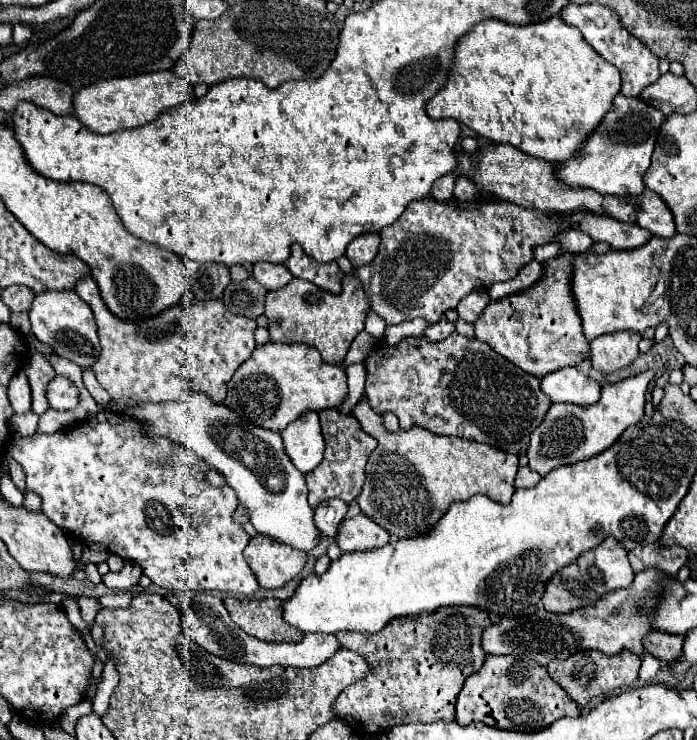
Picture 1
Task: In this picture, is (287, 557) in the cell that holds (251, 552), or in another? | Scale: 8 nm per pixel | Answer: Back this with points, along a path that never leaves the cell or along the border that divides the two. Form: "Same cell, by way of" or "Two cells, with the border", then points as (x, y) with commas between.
Same cell, by way of (282, 552)

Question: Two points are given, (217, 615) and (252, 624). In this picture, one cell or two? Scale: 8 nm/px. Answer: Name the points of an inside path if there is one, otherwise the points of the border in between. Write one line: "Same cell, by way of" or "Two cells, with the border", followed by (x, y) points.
Two cells, with the border (222, 598), (231, 620), (243, 632), (246, 632), (253, 638), (257, 638), (257, 640), (268, 643), (299, 643), (302, 642), (304, 635)

